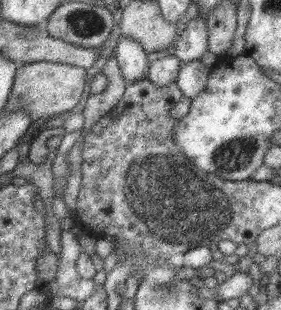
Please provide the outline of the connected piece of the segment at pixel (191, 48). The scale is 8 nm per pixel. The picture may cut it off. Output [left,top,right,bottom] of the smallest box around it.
[172,18,209,63]

